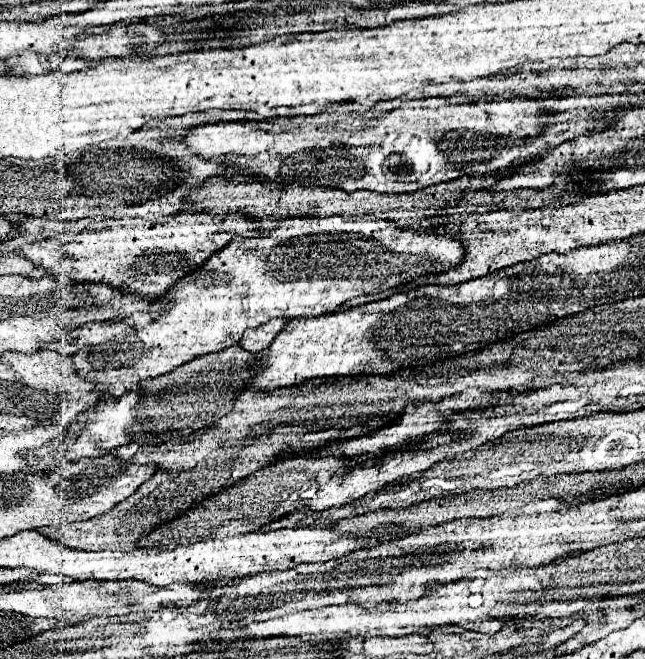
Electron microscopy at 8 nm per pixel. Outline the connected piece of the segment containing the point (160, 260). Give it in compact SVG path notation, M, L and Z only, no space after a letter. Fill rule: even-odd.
M172 213L152 221L150 225L134 225L132 219L126 221L98 221L90 223L84 231L72 235L70 243L58 243L58 237L40 239L24 245L16 253L32 261L36 267L46 269L46 273L54 277L70 277L70 281L80 283L106 283L112 289L136 293L140 297L156 297L164 289L180 279L182 275L196 269L204 259L212 255L212 251L220 249L220 237L226 237L226 227L222 227L222 215L206 215L206 213Z

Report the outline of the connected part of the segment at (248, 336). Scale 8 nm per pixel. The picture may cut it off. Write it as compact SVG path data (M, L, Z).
M268 321L266 325L260 325L256 329L246 329L242 339L240 339L240 347L250 351L250 353L260 353L262 349L266 349L266 345L272 341L272 337L280 331L278 323Z

